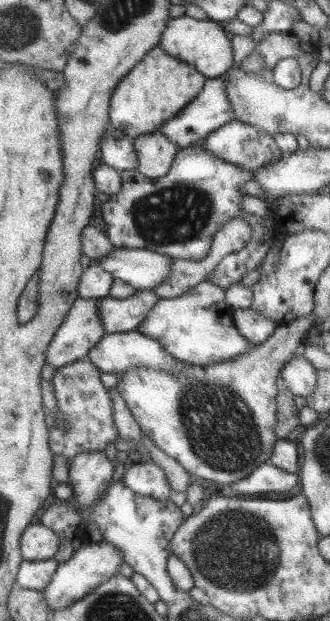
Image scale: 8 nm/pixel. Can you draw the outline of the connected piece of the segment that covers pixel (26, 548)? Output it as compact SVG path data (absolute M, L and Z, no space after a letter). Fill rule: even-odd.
M35 521L21 535L20 552L24 560L50 560L55 557L59 545L59 536L51 528Z

